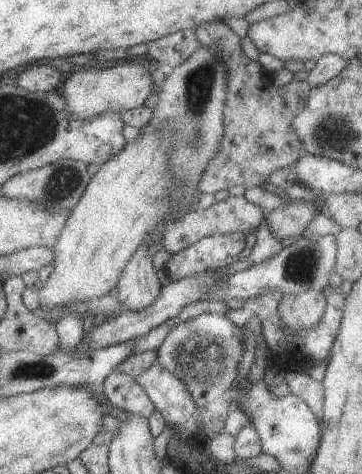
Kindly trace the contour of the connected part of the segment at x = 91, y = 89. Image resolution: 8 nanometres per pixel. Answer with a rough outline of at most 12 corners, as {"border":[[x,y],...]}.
{"border":[[130,60],[83,66],[61,82],[75,119],[139,107],[151,71]]}

